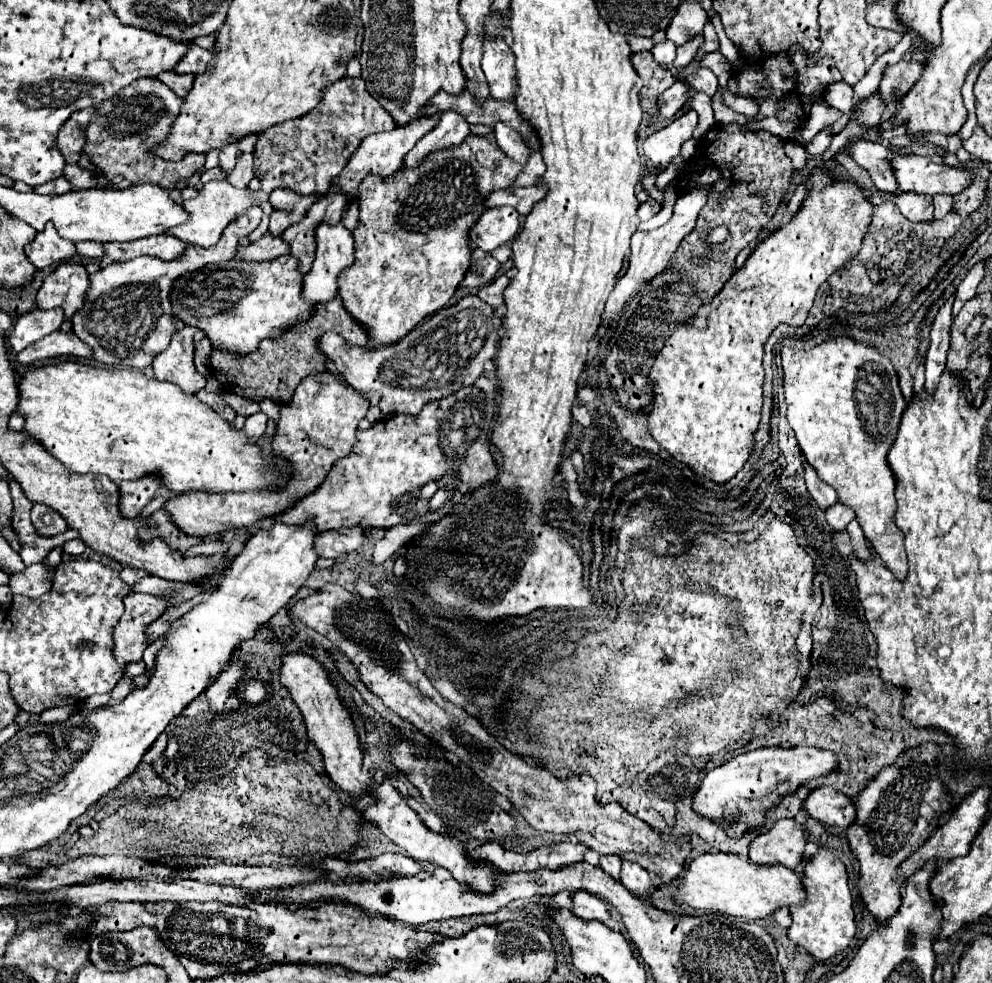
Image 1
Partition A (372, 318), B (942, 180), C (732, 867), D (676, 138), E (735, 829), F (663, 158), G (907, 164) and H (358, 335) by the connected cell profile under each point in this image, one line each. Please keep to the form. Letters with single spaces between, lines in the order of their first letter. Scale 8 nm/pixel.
A
B G
C
D F
E
H

